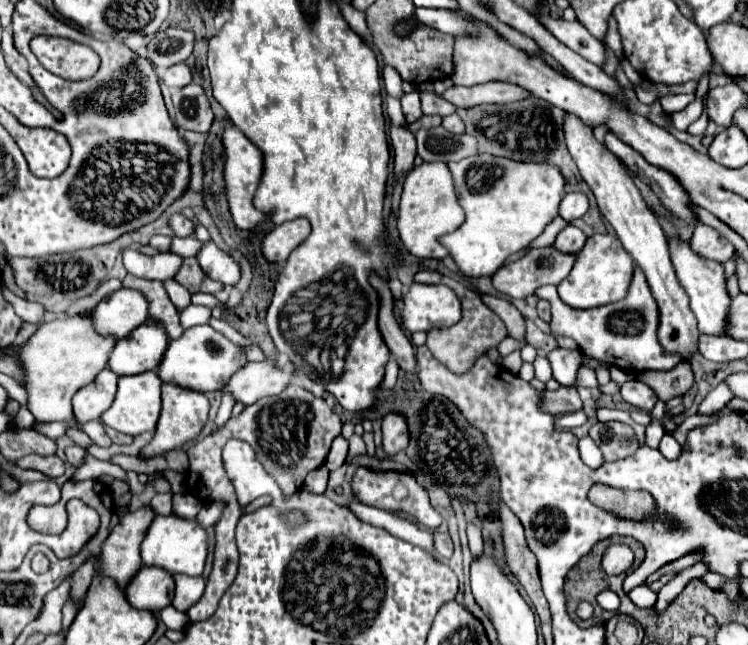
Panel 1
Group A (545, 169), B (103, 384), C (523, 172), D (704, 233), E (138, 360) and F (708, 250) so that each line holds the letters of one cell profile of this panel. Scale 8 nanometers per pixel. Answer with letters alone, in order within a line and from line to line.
A C
B
D F
E

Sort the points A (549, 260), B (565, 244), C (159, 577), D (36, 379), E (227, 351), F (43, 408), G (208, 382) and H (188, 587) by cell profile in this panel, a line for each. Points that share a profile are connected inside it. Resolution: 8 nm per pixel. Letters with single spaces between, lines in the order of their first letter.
A
B
C
D F
E G
H

